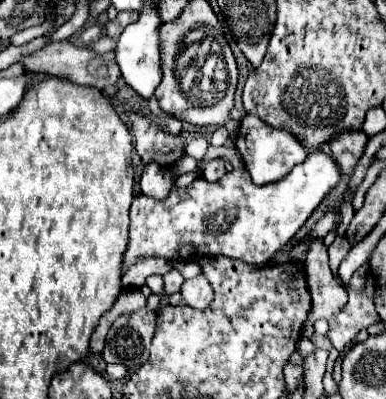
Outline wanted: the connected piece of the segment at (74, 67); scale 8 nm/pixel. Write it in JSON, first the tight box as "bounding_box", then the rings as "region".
{"bounding_box":[19,41,121,89],"region":[[[57,41],[57,43],[49,43],[43,49],[31,53],[31,55],[23,55],[19,59],[19,63],[23,63],[25,73],[33,73],[33,75],[55,75],[55,77],[67,77],[73,83],[79,85],[93,85],[99,89],[107,89],[111,85],[117,83],[117,79],[121,77],[119,73],[119,65],[115,65],[115,51],[105,53],[105,55],[97,55],[87,47],[77,47],[69,41]]]}

